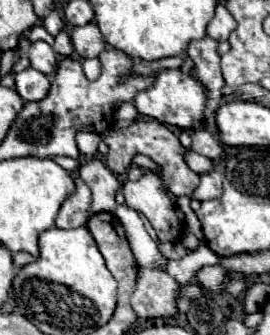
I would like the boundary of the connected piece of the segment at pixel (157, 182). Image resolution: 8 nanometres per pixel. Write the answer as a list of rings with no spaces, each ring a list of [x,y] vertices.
[[[149,172],[149,174],[143,174],[139,180],[125,180],[123,194],[125,194],[125,204],[141,212],[149,220],[149,224],[153,226],[161,242],[181,240],[183,236],[181,232],[173,234],[175,228],[181,226],[175,214],[175,200],[165,190],[159,174]]]

